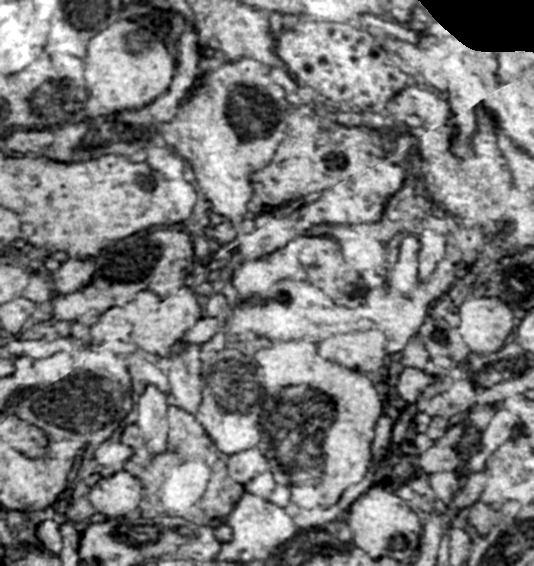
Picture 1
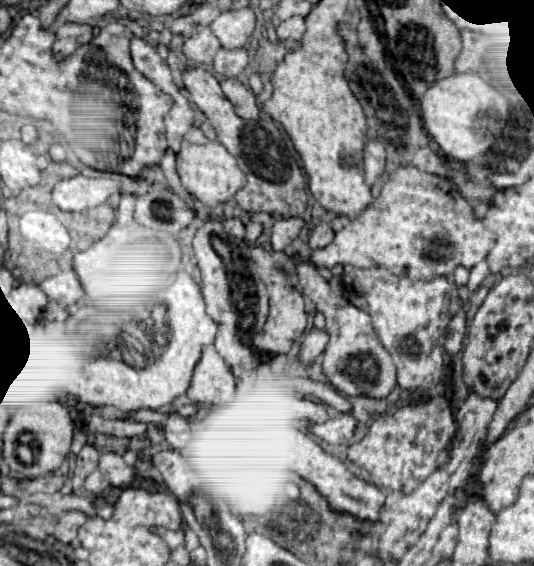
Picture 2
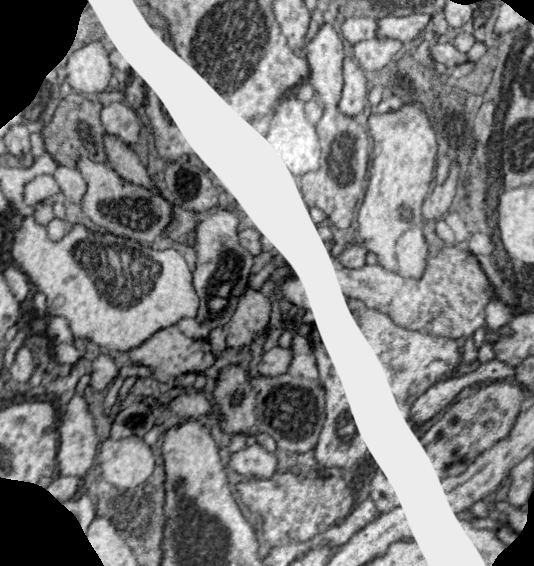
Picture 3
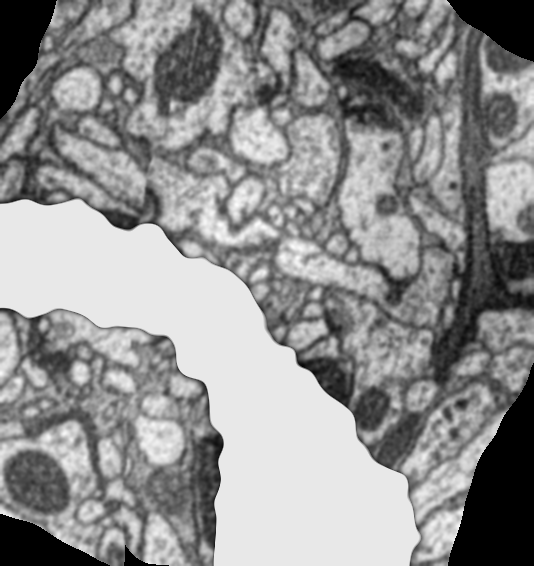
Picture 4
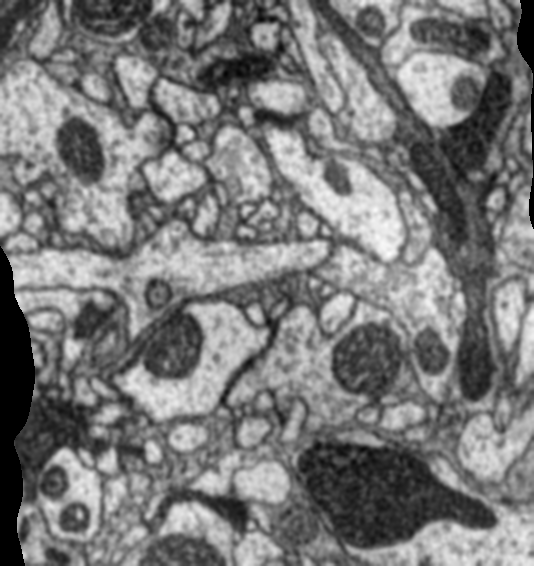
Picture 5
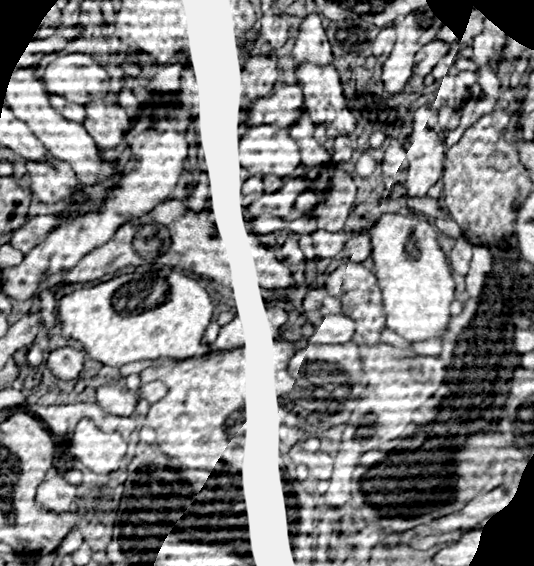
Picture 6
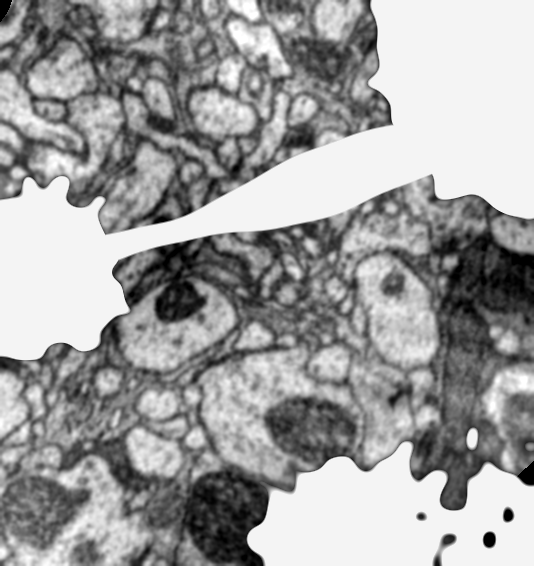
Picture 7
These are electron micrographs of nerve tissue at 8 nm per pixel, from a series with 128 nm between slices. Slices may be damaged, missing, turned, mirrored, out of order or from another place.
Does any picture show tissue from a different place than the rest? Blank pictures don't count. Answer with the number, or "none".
none

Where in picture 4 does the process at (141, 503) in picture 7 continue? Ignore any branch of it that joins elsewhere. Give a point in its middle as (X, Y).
(92, 509)

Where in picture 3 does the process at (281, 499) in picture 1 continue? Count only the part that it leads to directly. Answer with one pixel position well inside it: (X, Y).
(56, 230)

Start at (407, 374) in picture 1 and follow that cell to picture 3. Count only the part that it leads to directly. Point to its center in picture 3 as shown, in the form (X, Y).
(103, 371)

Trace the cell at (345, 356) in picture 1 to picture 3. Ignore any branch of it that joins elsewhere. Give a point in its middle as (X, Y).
(170, 352)

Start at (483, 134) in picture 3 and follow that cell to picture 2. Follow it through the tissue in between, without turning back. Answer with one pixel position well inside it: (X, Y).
(369, 40)

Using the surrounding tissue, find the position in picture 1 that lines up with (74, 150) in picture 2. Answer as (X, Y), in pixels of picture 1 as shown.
(112, 440)

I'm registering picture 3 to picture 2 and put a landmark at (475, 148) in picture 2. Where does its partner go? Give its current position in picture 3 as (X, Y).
(533, 256)

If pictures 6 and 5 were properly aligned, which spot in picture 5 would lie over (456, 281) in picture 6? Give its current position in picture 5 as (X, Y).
(401, 194)

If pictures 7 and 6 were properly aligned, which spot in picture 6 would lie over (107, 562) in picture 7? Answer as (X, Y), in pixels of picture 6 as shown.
(28, 533)

